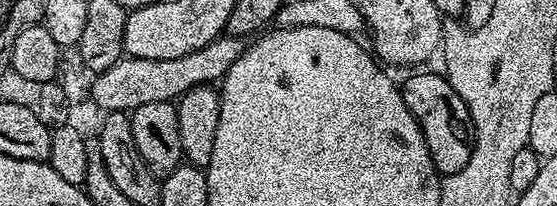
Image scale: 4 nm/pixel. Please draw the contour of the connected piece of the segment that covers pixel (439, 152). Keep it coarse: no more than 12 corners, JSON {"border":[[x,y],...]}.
{"border":[[410,73],[401,95],[438,174],[467,168],[473,121],[444,73]]}

